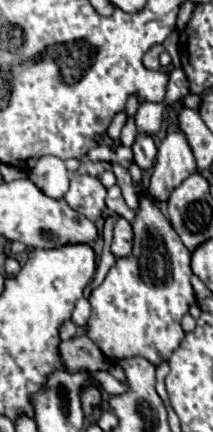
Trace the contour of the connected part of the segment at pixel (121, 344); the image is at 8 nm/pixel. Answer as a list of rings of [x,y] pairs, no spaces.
[[[131,164],[129,168],[133,176],[133,188],[139,194],[139,208],[135,210],[135,218],[131,220],[133,228],[133,252],[125,258],[119,258],[115,266],[109,270],[107,278],[99,288],[95,288],[89,296],[91,302],[91,316],[87,326],[87,336],[97,344],[97,348],[109,358],[129,358],[129,356],[143,356],[155,366],[169,360],[173,350],[181,344],[185,332],[181,328],[181,318],[189,314],[189,306],[195,304],[195,292],[189,282],[191,278],[191,252],[183,246],[177,232],[173,230],[167,216],[161,214],[161,210],[155,206],[155,202],[143,194],[143,172],[137,164]]]

